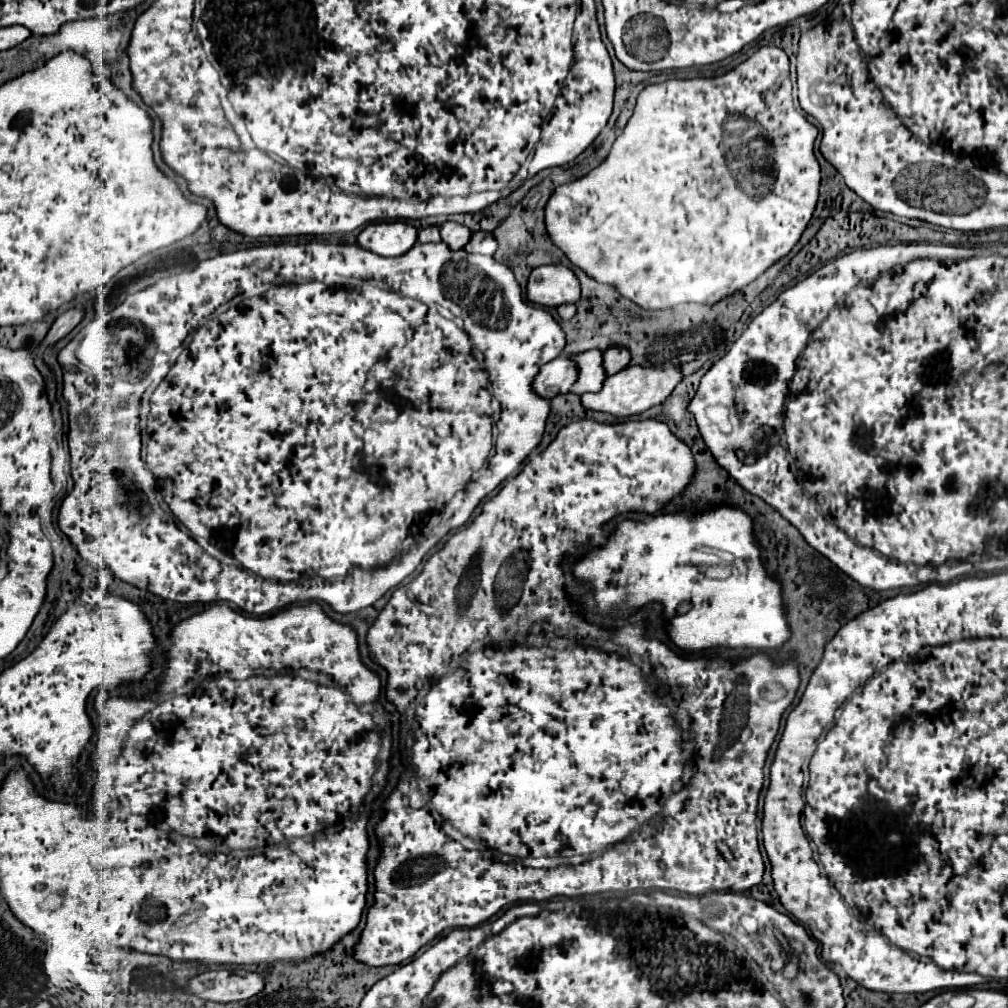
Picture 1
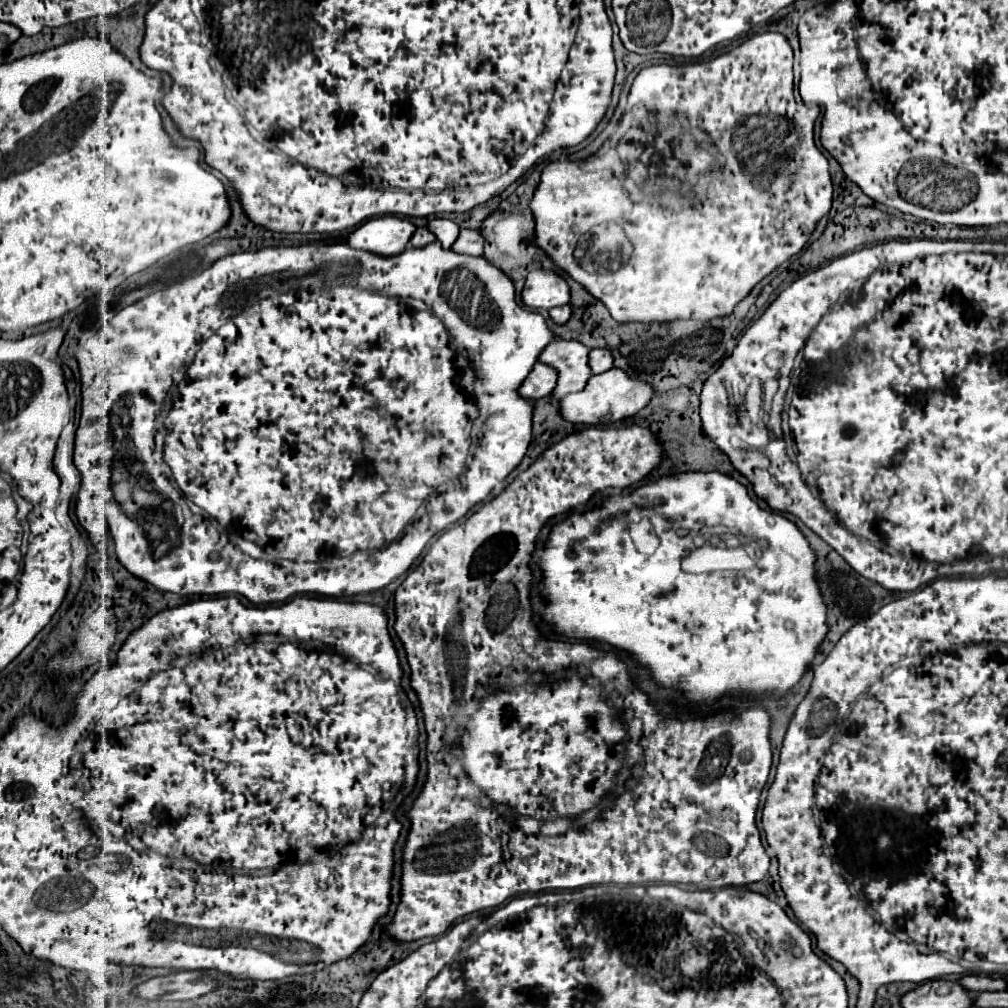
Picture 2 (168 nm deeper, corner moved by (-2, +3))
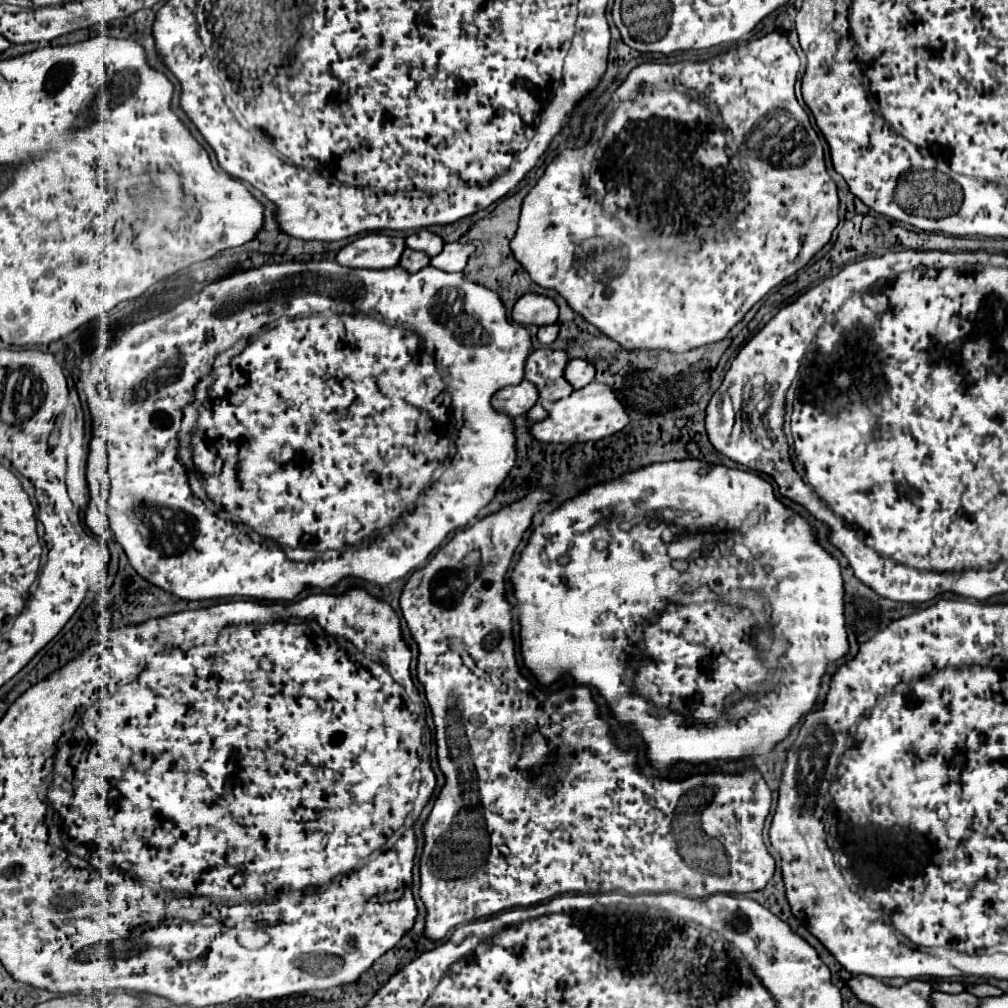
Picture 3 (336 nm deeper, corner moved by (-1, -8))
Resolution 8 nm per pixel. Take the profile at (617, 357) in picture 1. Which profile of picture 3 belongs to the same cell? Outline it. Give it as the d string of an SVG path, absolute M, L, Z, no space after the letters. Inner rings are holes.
M569 360L563 376L575 390L579 390L595 378L595 368L587 360Z

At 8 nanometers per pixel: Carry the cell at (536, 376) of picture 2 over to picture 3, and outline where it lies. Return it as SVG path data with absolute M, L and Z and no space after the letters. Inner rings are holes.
M523 380L517 386L501 388L501 392L495 392L493 396L493 408L495 412L503 412L509 418L523 416L535 402L537 402L537 388L529 380Z

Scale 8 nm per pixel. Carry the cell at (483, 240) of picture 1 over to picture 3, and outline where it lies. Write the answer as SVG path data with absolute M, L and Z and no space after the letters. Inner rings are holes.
M451 242L451 244L445 244L443 250L431 258L429 264L445 272L461 272L467 264L467 256L469 256L469 250L463 244Z

